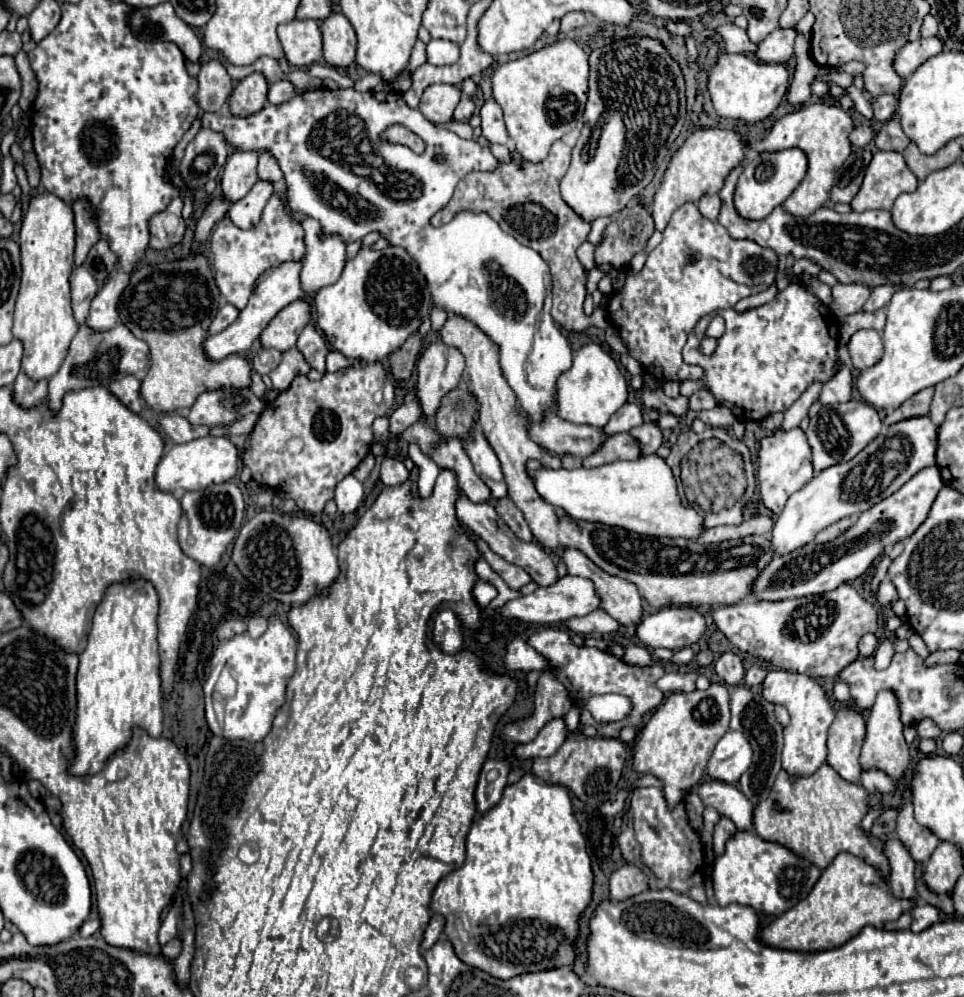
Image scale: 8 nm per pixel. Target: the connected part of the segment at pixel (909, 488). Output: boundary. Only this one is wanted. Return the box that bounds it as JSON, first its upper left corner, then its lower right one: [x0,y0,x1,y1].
[753,466,943,600]

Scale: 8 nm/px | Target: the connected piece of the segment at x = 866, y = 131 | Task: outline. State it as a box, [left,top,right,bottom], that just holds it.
[849,124,873,148]

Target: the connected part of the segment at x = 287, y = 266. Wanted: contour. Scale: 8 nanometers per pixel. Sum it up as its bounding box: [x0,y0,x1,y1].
[203,260,307,360]

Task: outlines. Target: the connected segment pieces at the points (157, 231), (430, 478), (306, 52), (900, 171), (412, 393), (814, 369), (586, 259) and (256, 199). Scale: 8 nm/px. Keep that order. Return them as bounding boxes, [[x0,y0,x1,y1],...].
[[149,198,185,250],[407,444,439,498],[277,20,323,68],[851,152,917,212],[389,388,423,440],[683,282,839,420],[577,242,595,272],[227,180,273,228]]

